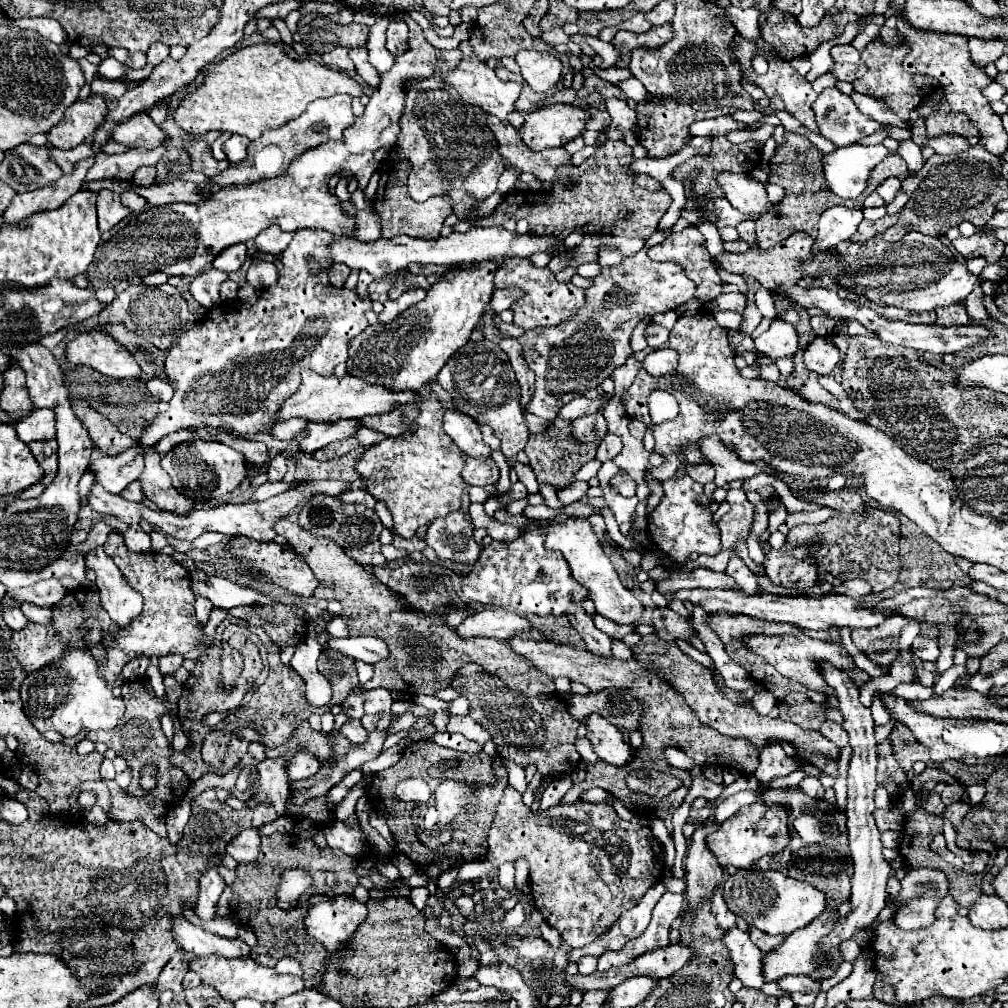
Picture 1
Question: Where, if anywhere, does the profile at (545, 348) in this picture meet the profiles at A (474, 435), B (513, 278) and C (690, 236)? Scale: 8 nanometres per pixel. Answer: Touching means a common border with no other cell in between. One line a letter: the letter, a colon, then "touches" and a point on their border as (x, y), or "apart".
A: apart
B: touches (565, 318)
C: touches (673, 261)

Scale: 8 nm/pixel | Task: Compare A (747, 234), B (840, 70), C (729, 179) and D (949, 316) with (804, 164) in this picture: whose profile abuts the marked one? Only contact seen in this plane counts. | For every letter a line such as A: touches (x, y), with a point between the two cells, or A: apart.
A: touches (755, 233)
B: apart
C: touches (767, 211)
D: apart

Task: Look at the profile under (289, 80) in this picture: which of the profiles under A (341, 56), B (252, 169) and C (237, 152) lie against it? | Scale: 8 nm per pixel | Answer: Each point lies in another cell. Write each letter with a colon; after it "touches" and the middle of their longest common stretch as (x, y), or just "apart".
A: touches (333, 68)
B: touches (303, 112)
C: touches (242, 136)

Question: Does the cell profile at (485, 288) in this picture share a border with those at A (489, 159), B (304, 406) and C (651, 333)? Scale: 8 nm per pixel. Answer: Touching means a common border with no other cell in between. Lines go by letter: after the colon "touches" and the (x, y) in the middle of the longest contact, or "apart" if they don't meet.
A: apart
B: touches (380, 385)
C: apart

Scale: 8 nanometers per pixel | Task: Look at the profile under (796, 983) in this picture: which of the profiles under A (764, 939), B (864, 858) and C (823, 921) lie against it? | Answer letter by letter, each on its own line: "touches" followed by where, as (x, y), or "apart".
A: apart
B: touches (815, 979)
C: touches (793, 974)

